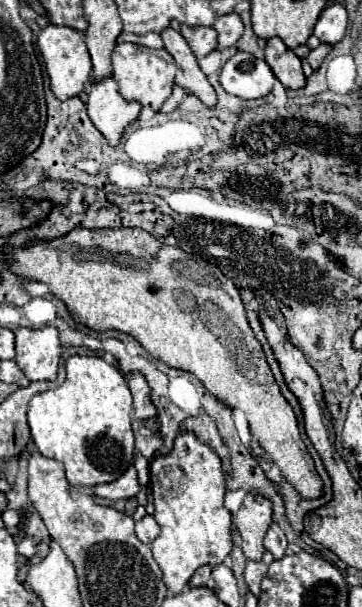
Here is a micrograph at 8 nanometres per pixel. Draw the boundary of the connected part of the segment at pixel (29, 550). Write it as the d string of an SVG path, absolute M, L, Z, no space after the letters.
M27 536L27 538L23 538L23 542L17 546L17 552L19 552L21 556L25 556L25 558L31 558L31 556L35 556L35 552L37 552L35 544L39 544L39 542Z

